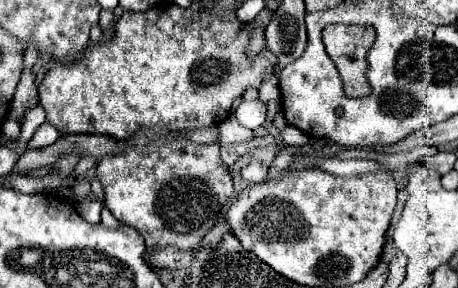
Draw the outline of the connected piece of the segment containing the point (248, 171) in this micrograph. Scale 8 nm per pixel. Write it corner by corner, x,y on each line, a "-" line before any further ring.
250,160
248,164
242,166
240,174
242,178
248,182
248,184
258,184
258,182
264,182
266,180
266,174
268,174
268,164
260,162
260,160

